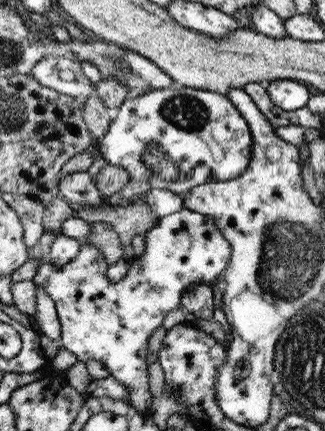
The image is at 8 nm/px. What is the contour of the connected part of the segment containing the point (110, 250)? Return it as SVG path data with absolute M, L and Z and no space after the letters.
M106 222L92 223L90 226L90 235L82 245L92 245L94 248L102 250L102 254L106 256L106 264L108 267L121 261L122 257L124 257L124 248L120 246L118 234Z

